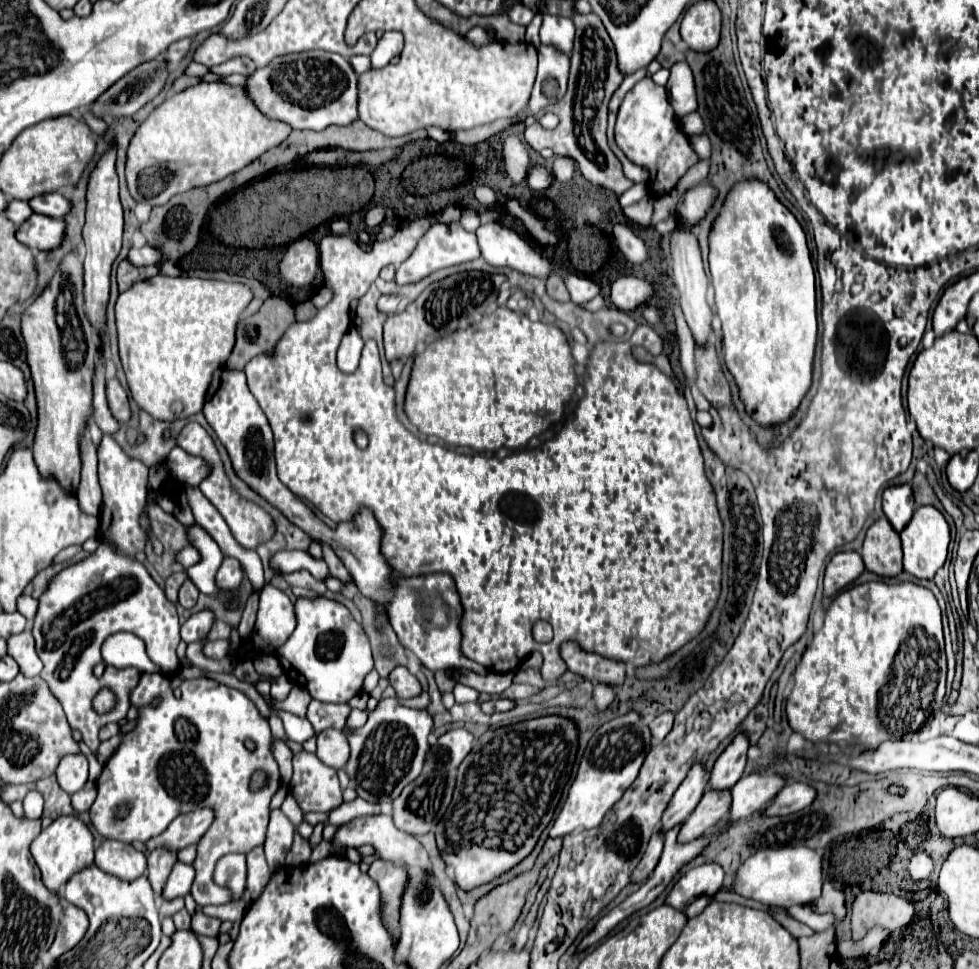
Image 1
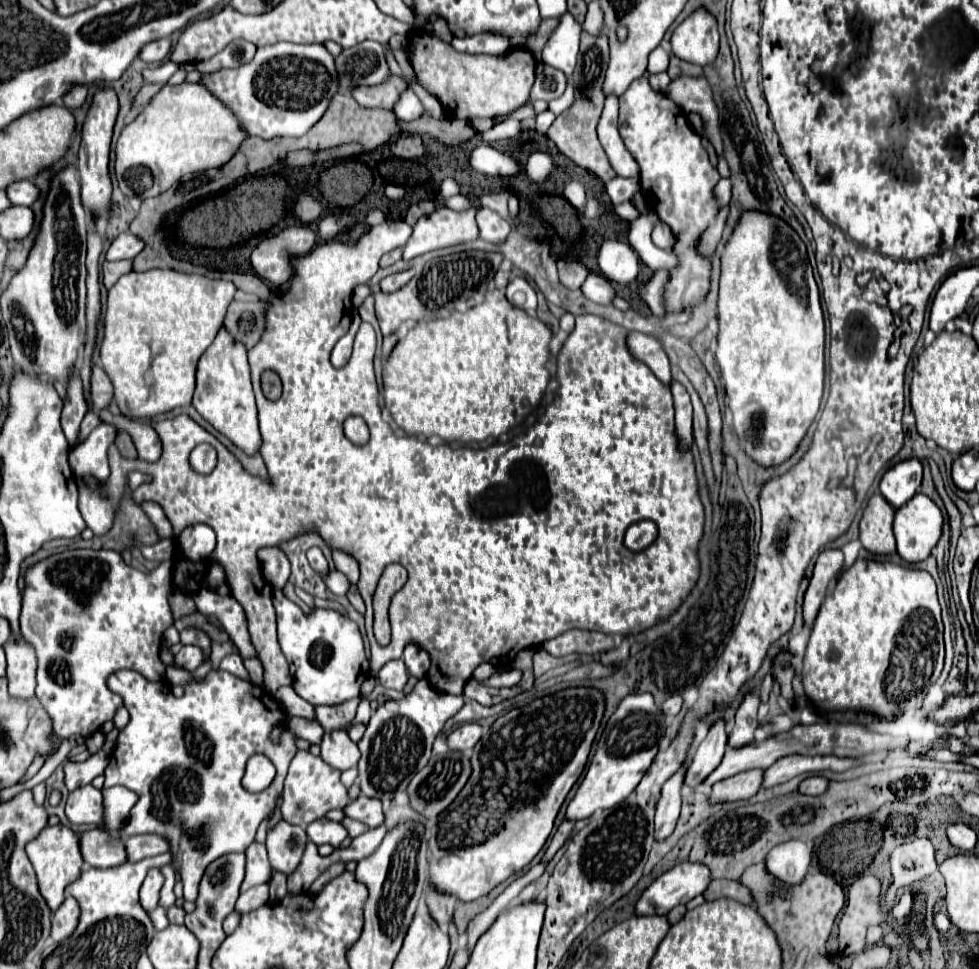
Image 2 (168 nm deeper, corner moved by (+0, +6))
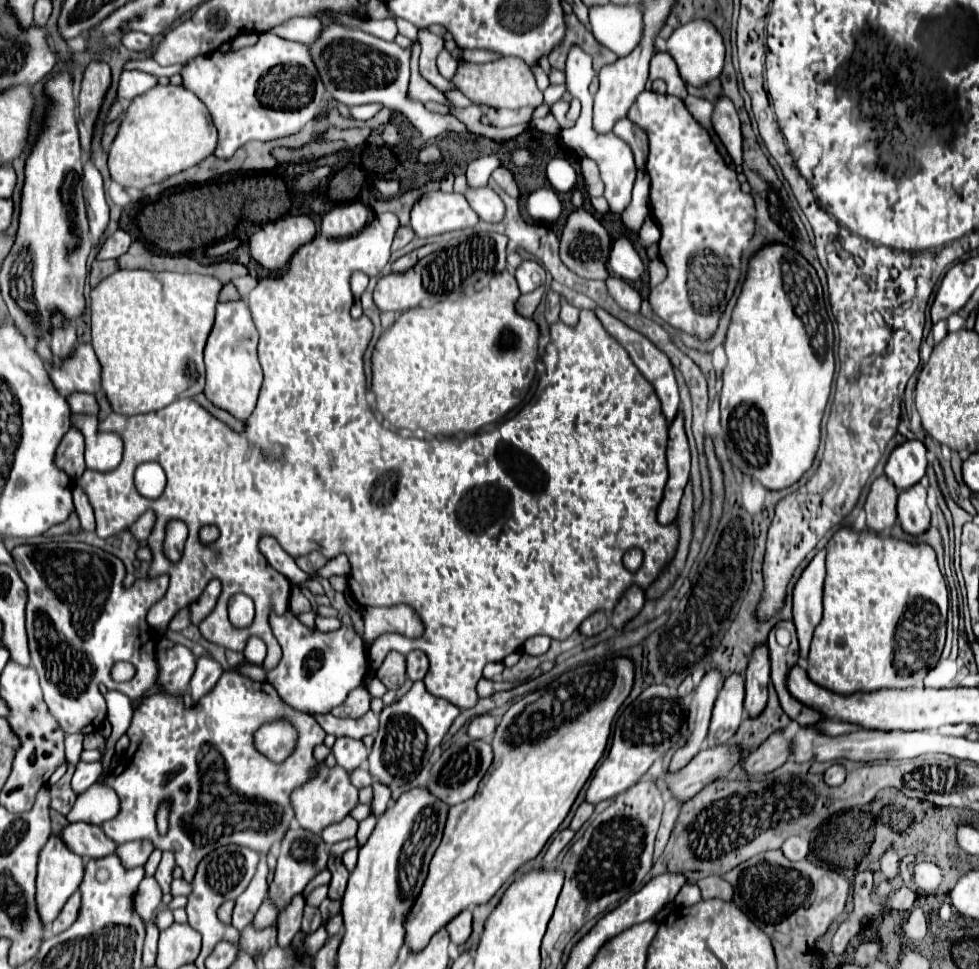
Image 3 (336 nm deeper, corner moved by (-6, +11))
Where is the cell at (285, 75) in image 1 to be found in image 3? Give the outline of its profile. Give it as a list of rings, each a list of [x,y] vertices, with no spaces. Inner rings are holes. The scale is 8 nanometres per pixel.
[[[262,33],[260,39],[244,49],[210,53],[184,63],[182,85],[190,89],[212,115],[218,129],[214,155],[230,159],[248,141],[270,141],[300,131],[318,113],[324,99],[324,85],[316,73],[306,45]]]

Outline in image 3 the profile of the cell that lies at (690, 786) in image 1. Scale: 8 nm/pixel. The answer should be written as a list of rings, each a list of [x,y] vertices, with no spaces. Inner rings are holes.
[[[732,673],[724,679],[718,699],[714,703],[708,747],[718,747],[730,741],[736,733],[744,713],[744,673]]]

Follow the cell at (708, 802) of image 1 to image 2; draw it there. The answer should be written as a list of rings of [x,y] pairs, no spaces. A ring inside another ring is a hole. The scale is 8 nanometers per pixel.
[[[748,770],[748,772],[716,782],[710,788],[708,802],[714,806],[714,804],[724,804],[724,802],[748,800],[760,790],[760,786],[762,786],[762,770]]]

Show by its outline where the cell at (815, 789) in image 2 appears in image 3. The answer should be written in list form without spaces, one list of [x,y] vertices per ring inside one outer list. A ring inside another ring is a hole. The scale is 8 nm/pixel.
[[[832,765],[824,773],[824,781],[828,785],[842,785],[844,783],[844,777],[846,777],[846,769],[842,765]]]

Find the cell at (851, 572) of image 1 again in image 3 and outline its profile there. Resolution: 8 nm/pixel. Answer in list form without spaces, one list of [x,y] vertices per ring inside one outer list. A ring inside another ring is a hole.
[[[822,549],[802,571],[792,591],[792,621],[796,625],[796,635],[800,643],[800,667],[806,667],[812,633],[822,619],[822,585],[826,577],[824,559],[826,551]]]

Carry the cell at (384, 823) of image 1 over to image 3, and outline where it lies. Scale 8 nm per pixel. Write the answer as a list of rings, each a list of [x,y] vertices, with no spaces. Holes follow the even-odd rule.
[[[466,909],[462,911],[460,915],[456,915],[448,925],[446,925],[446,931],[450,933],[450,939],[452,943],[456,945],[464,945],[472,933],[472,913]]]

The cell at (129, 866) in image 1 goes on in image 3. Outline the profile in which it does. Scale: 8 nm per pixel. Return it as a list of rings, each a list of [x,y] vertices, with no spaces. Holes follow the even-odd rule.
[[[70,823],[60,831],[60,839],[68,849],[84,859],[98,859],[112,855],[116,845],[102,833],[102,827],[92,823]]]

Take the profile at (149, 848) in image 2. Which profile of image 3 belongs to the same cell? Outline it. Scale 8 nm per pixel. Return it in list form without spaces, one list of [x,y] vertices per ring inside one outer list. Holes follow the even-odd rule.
[[[134,841],[134,843],[126,843],[126,845],[118,845],[114,853],[120,857],[120,861],[126,869],[134,869],[134,867],[146,863],[152,849],[154,847],[150,841]]]

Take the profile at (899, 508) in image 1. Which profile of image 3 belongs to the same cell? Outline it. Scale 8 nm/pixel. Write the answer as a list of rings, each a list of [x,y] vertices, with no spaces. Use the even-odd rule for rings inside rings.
[[[904,441],[886,463],[886,475],[898,489],[908,489],[926,473],[926,447],[922,441]]]

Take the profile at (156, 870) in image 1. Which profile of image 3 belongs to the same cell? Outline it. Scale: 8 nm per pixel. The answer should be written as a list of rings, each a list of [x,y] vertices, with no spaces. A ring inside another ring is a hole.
[[[148,877],[140,883],[136,895],[134,895],[134,911],[142,917],[144,923],[150,921],[154,909],[162,903],[162,891],[154,877]]]

